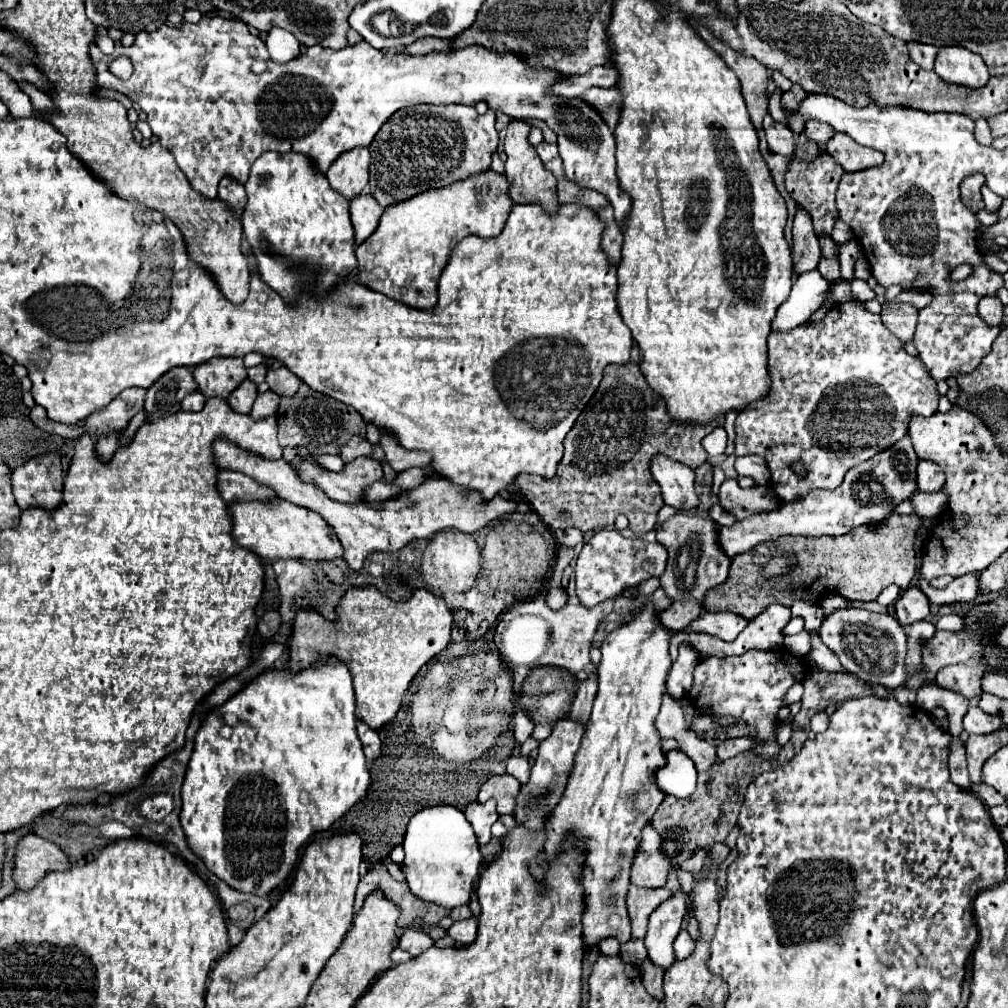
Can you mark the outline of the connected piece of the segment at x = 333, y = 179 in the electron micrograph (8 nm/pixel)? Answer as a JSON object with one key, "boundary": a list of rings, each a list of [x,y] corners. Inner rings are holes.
{"boundary":[[[354,147],[342,153],[328,169],[326,177],[330,185],[348,199],[362,193],[368,183],[370,171],[370,147]]]}

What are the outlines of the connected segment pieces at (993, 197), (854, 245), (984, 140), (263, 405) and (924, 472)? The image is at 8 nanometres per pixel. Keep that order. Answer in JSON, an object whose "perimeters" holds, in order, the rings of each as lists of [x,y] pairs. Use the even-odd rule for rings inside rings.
{"perimeters":[[[[986,185],[982,187],[982,199],[984,199],[984,209],[990,211],[990,213],[998,211],[998,207],[1000,207],[1000,203],[1002,203],[1002,197],[998,197],[998,195],[996,195],[994,191],[990,191]]],[[[850,239],[846,243],[840,243],[838,245],[838,257],[840,257],[840,275],[848,281],[854,279],[854,261],[862,255],[862,247],[856,239]]],[[[979,119],[977,121],[975,125],[975,132],[974,132],[975,139],[982,145],[986,145],[986,146],[991,145],[993,138],[991,136],[989,126],[985,122],[985,119]],[[977,121],[979,122],[984,121],[984,124],[986,125],[977,127]]],[[[266,391],[266,393],[260,393],[254,401],[254,407],[250,411],[252,417],[268,417],[268,415],[276,415],[278,411],[278,403],[280,403],[280,397],[274,393],[274,391]]],[[[922,459],[918,463],[916,473],[918,473],[918,479],[916,479],[918,481],[918,489],[926,491],[926,493],[938,491],[938,487],[942,487],[942,483],[946,479],[942,467],[938,467],[936,463],[930,463],[930,461],[922,461]]]]}

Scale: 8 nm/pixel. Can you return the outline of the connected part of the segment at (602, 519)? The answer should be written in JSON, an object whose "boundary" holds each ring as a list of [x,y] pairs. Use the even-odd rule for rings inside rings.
{"boundary":[[[636,347],[636,351],[632,351],[632,357],[628,363],[606,365],[598,391],[594,393],[588,407],[580,413],[574,427],[570,429],[570,433],[564,439],[564,457],[558,463],[556,475],[546,479],[546,477],[522,473],[514,479],[514,487],[532,505],[532,509],[542,517],[542,521],[552,529],[576,527],[582,533],[590,533],[598,527],[614,527],[616,517],[626,515],[630,521],[630,531],[636,537],[644,537],[646,533],[654,531],[658,509],[664,505],[660,487],[648,469],[650,457],[656,453],[664,453],[670,459],[684,463],[690,469],[696,469],[708,459],[708,453],[702,447],[702,439],[714,427],[716,427],[714,423],[708,423],[704,427],[674,423],[668,417],[664,401],[650,389],[650,385],[646,383],[642,371],[638,367],[638,347]]]}

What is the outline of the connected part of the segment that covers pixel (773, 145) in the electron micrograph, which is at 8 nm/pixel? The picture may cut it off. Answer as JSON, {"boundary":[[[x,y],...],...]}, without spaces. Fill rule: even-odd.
{"boundary":[[[768,113],[764,117],[764,131],[766,131],[766,139],[768,139],[768,147],[770,151],[778,153],[778,155],[792,155],[794,153],[794,137],[792,137],[792,131],[786,123],[780,123],[780,121],[774,121],[772,115]]]}

